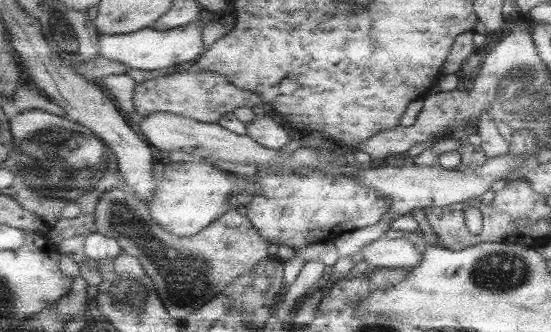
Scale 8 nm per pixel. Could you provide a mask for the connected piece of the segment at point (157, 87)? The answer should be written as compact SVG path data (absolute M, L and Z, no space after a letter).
M179 70L170 75L154 77L144 81L136 88L134 107L138 117L147 117L149 114L163 112L182 115L186 118L198 119L200 122L217 123L229 112L236 108L262 107L264 100L252 92L241 90L230 82L229 78L221 74L203 71Z

